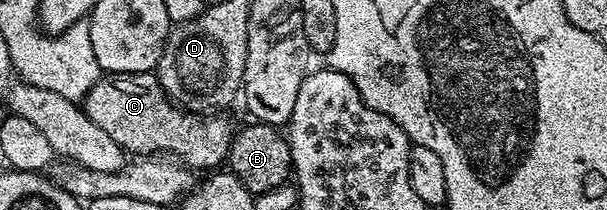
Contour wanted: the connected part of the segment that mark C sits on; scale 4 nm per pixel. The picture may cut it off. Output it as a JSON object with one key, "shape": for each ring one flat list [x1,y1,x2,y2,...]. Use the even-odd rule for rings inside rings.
{"shape":[[144,73,141,75,117,75,108,74,101,77,89,89,89,93,81,100,81,106,89,121,97,121,117,145,121,145,123,150,135,157,151,157,156,153,166,153,174,157,180,163,192,168,211,167,218,168,219,162,226,160,231,154,231,140,233,138,233,126,226,119,223,113,185,113,183,108,172,103,163,91,163,86,159,83,154,74]]}

